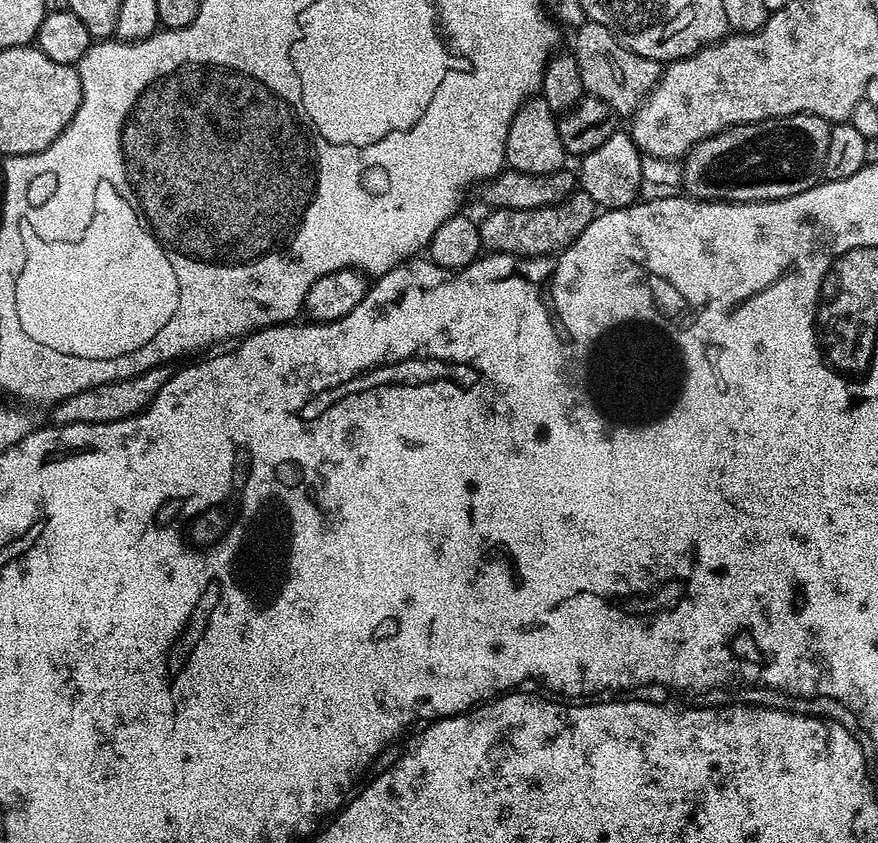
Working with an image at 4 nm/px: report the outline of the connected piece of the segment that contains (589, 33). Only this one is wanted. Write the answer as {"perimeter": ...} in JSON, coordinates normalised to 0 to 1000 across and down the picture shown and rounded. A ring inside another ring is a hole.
{"perimeter":[[[666,26],[662,33],[655,34],[654,43],[654,65],[666,110],[686,116],[686,121],[695,126],[703,136],[720,136],[752,95],[753,72],[722,64],[716,57],[705,52],[695,36],[690,36],[690,31]]]}

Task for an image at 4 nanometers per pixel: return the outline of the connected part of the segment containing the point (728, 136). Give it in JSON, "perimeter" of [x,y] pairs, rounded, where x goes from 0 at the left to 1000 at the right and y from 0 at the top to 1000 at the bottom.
{"perimeter":[[[911,133],[908,138],[887,138],[858,147],[842,147],[797,166],[778,186],[779,205],[774,212],[778,227],[790,237],[828,237],[858,242],[861,237],[894,237],[913,225],[923,225],[935,212],[941,177],[945,173],[948,147],[942,142]]]}

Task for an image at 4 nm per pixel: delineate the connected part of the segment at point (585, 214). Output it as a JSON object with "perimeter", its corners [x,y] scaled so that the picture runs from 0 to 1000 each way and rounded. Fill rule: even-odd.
{"perimeter":[[[664,225],[650,228],[639,242],[617,244],[608,249],[581,249],[563,247],[555,253],[552,261],[546,262],[547,292],[560,301],[571,304],[632,304],[648,294],[672,268],[672,263],[681,254],[681,243],[672,230]]]}

